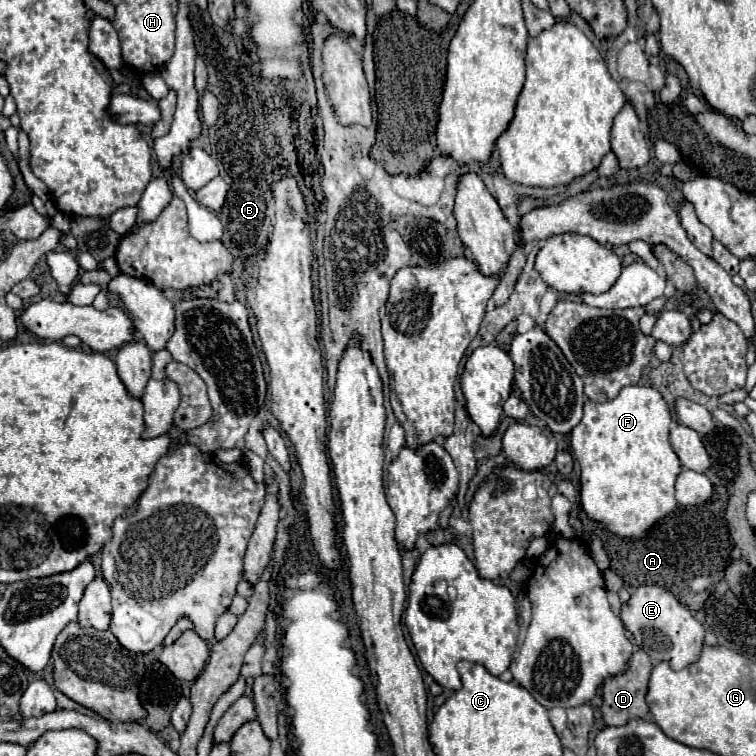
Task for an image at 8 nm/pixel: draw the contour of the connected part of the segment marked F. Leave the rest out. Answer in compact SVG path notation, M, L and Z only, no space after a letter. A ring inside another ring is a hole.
M634 384L620 390L620 394L604 404L586 402L584 416L580 424L572 430L572 452L580 464L580 502L584 512L602 522L610 532L624 536L624 538L642 538L644 532L670 514L676 508L674 498L674 484L678 474L682 472L682 464L676 452L670 446L670 422L672 410L666 404L664 396L658 388L650 384Z

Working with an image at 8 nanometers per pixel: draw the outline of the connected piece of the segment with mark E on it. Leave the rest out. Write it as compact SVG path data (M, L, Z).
M642 584L634 588L628 602L620 606L620 620L632 634L636 648L648 652L654 664L666 660L672 670L682 670L696 660L704 644L704 626L692 616L690 608L658 584Z

